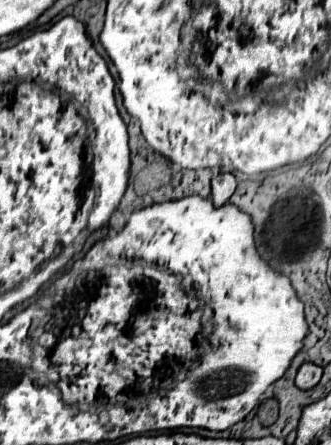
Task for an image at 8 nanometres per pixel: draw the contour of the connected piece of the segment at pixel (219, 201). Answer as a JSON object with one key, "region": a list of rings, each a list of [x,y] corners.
{"region":[[[229,172],[217,174],[217,176],[211,180],[211,200],[213,200],[213,204],[215,204],[215,206],[227,204],[229,198],[233,196],[235,188],[237,188],[237,180],[235,180],[233,174],[229,174]]]}

